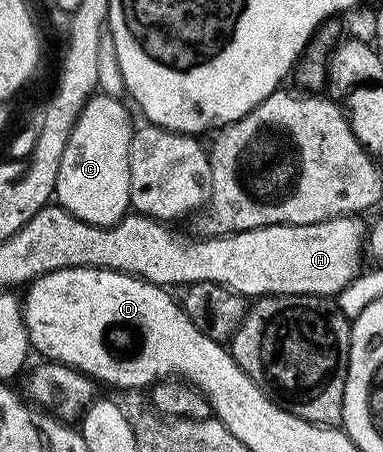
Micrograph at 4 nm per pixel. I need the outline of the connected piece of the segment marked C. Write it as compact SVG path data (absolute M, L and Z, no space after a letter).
M95 93L72 129L58 168L55 201L76 218L95 226L113 226L130 210L130 144L134 121L120 98Z

